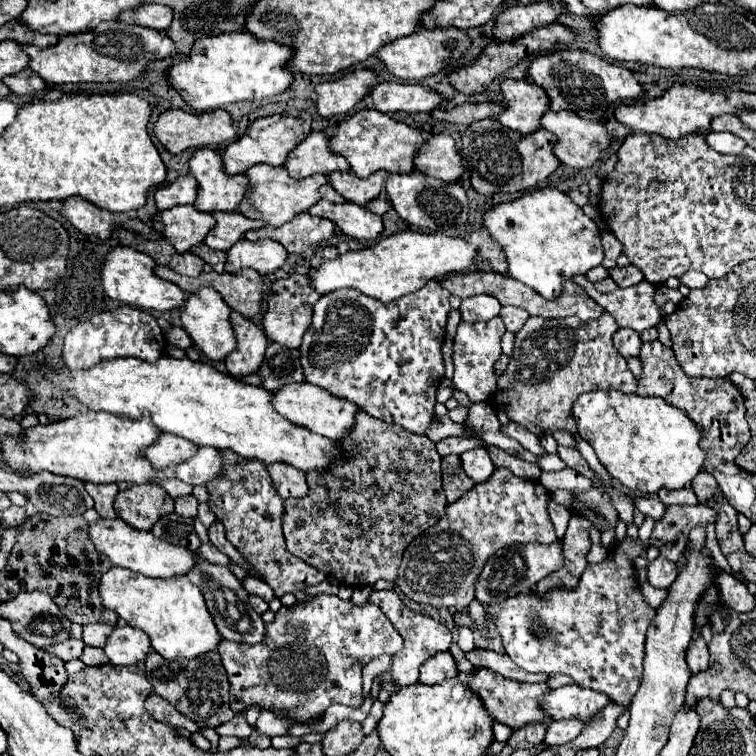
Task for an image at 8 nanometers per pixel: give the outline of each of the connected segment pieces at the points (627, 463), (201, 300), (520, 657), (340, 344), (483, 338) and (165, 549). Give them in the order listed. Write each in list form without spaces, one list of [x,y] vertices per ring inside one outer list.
[[[593,391],[583,393],[573,403],[573,419],[577,423],[577,431],[581,439],[585,439],[597,453],[597,459],[603,463],[603,467],[615,477],[621,485],[625,485],[631,491],[637,491],[641,495],[653,495],[661,487],[667,489],[683,489],[695,479],[699,473],[705,453],[699,447],[701,431],[693,427],[689,417],[665,403],[661,397],[641,397],[641,395],[627,395],[621,391]]]
[[[201,287],[199,291],[187,295],[187,299],[185,299],[185,305],[181,311],[183,329],[189,333],[193,345],[201,353],[205,353],[211,361],[225,359],[229,355],[229,351],[235,347],[235,335],[233,335],[233,327],[229,323],[229,315],[231,315],[231,309],[221,299],[221,295],[217,295],[217,291],[213,291],[213,287]]]
[[[627,535],[623,541],[617,541],[617,545],[601,563],[585,567],[577,591],[549,591],[545,599],[533,599],[533,595],[515,595],[501,603],[485,605],[487,613],[497,619],[497,629],[503,637],[507,655],[529,673],[563,673],[573,677],[579,687],[601,691],[615,703],[627,705],[641,683],[645,631],[655,615],[655,609],[643,601],[639,583],[633,577],[633,561],[637,557],[645,557],[645,553],[647,549],[641,539],[631,539]]]
[[[437,281],[425,283],[417,293],[409,293],[393,303],[369,299],[359,291],[331,291],[323,295],[313,307],[313,323],[303,335],[299,347],[299,361],[307,383],[313,383],[331,395],[355,403],[361,411],[385,421],[405,427],[417,435],[425,435],[431,419],[437,387],[445,375],[441,345],[445,337],[445,323],[449,317],[449,291]]]
[[[493,317],[483,323],[461,323],[455,335],[455,353],[453,353],[453,363],[455,363],[455,375],[453,383],[455,389],[463,391],[471,401],[487,401],[495,389],[497,389],[497,375],[495,375],[495,361],[501,355],[501,337],[505,333],[505,325],[501,317]]]
[[[99,519],[89,525],[89,539],[93,541],[95,549],[109,557],[111,565],[131,569],[135,573],[143,573],[147,577],[173,577],[173,575],[185,575],[189,567],[193,567],[197,553],[185,551],[185,547],[173,547],[171,543],[165,543],[163,539],[157,539],[151,531],[133,531],[125,521],[121,519]]]

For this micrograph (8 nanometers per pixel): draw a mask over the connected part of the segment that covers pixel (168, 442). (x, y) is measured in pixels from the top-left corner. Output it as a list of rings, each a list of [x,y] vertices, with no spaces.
[[[161,433],[155,443],[151,443],[141,457],[145,457],[155,471],[163,471],[171,465],[179,465],[189,461],[197,453],[197,445],[189,443],[187,439],[181,439],[177,435]]]

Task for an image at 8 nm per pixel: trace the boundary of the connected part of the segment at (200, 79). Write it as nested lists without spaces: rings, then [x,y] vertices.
[[[247,31],[221,33],[197,39],[189,57],[167,69],[167,81],[193,111],[211,111],[227,103],[283,93],[293,83],[293,75],[285,67],[291,55],[291,47],[283,47],[275,41],[259,41]]]

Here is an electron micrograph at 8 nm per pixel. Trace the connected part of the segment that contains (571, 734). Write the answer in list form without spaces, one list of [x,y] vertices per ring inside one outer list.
[[[569,719],[569,721],[553,721],[547,727],[545,743],[549,745],[565,745],[571,739],[575,739],[585,727],[585,721],[581,719]]]

